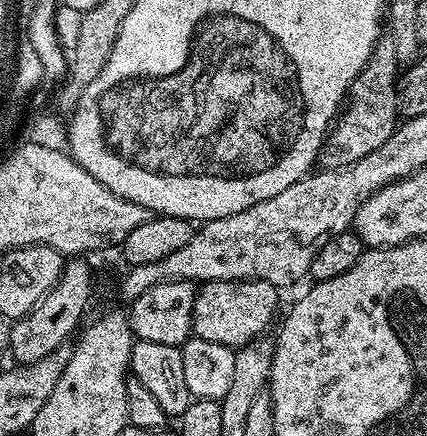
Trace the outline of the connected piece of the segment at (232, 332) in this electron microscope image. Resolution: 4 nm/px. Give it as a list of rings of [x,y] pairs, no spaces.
[[[206,281],[192,300],[192,333],[210,343],[239,347],[263,334],[276,313],[277,286],[265,281]]]

